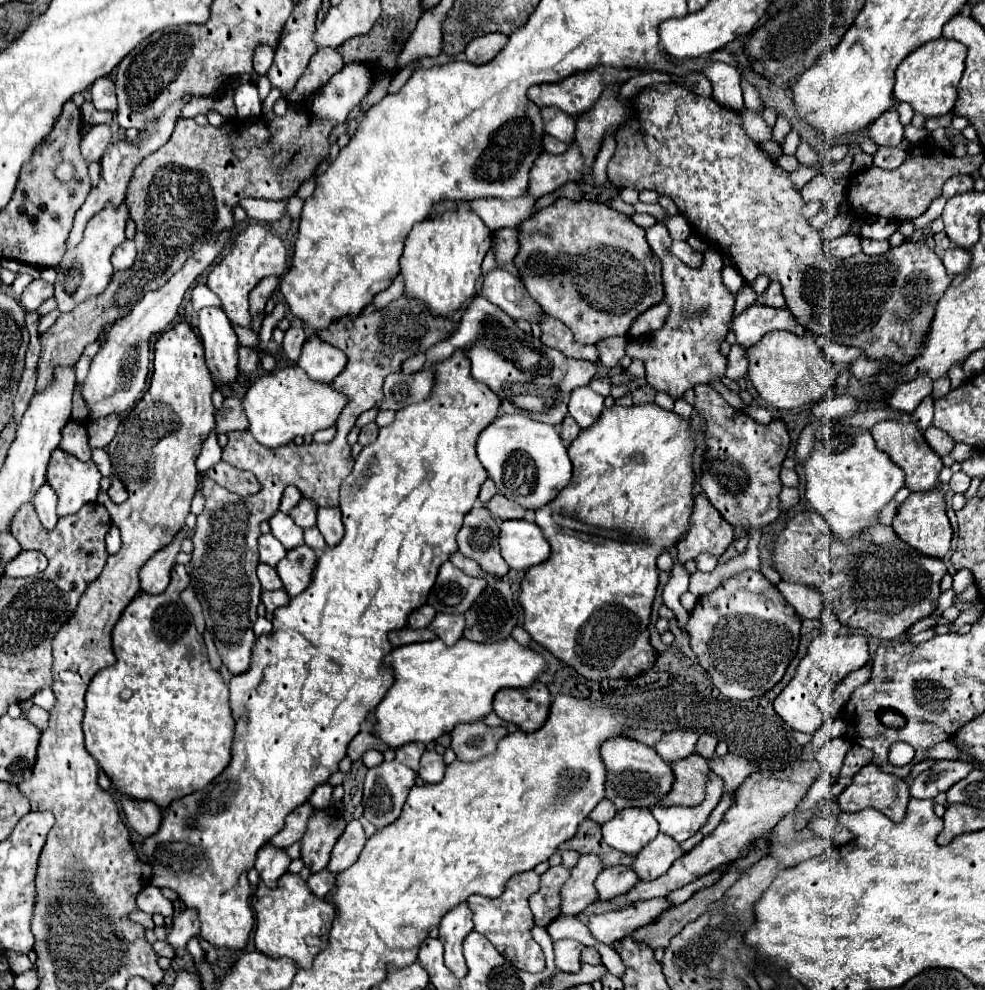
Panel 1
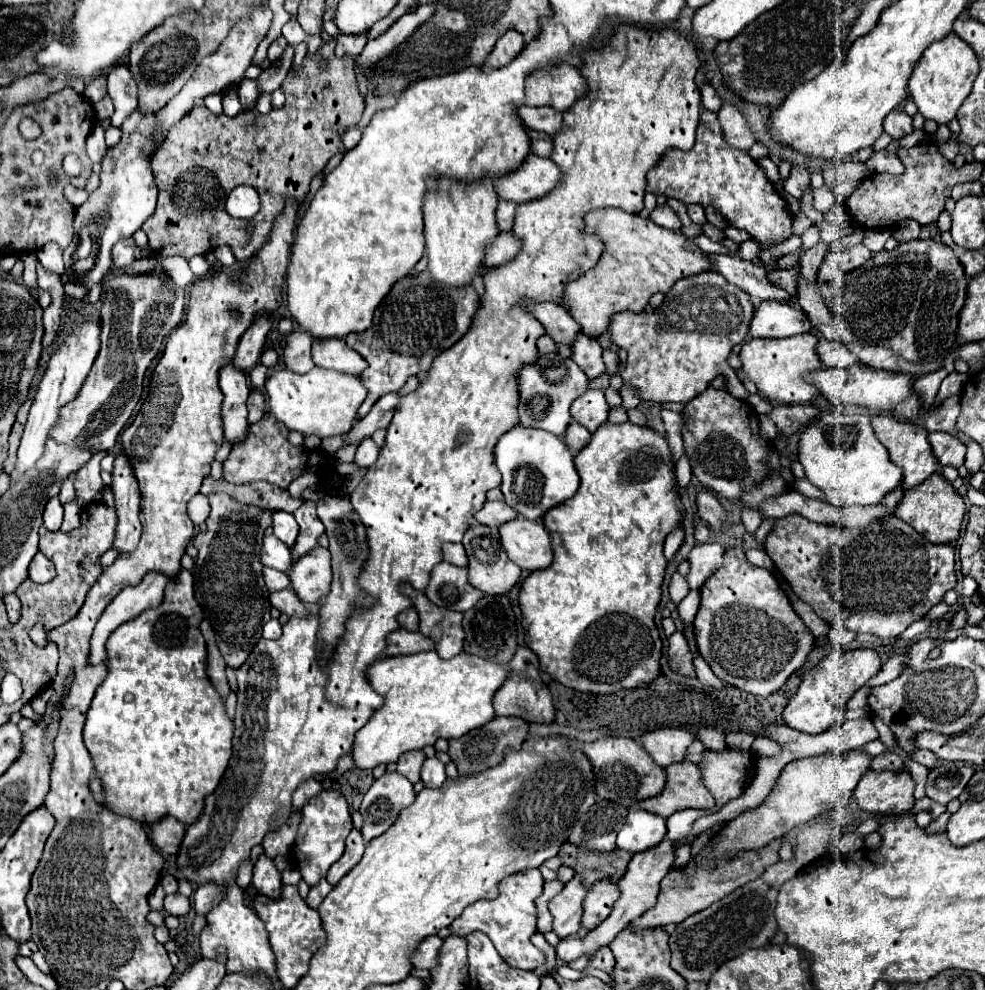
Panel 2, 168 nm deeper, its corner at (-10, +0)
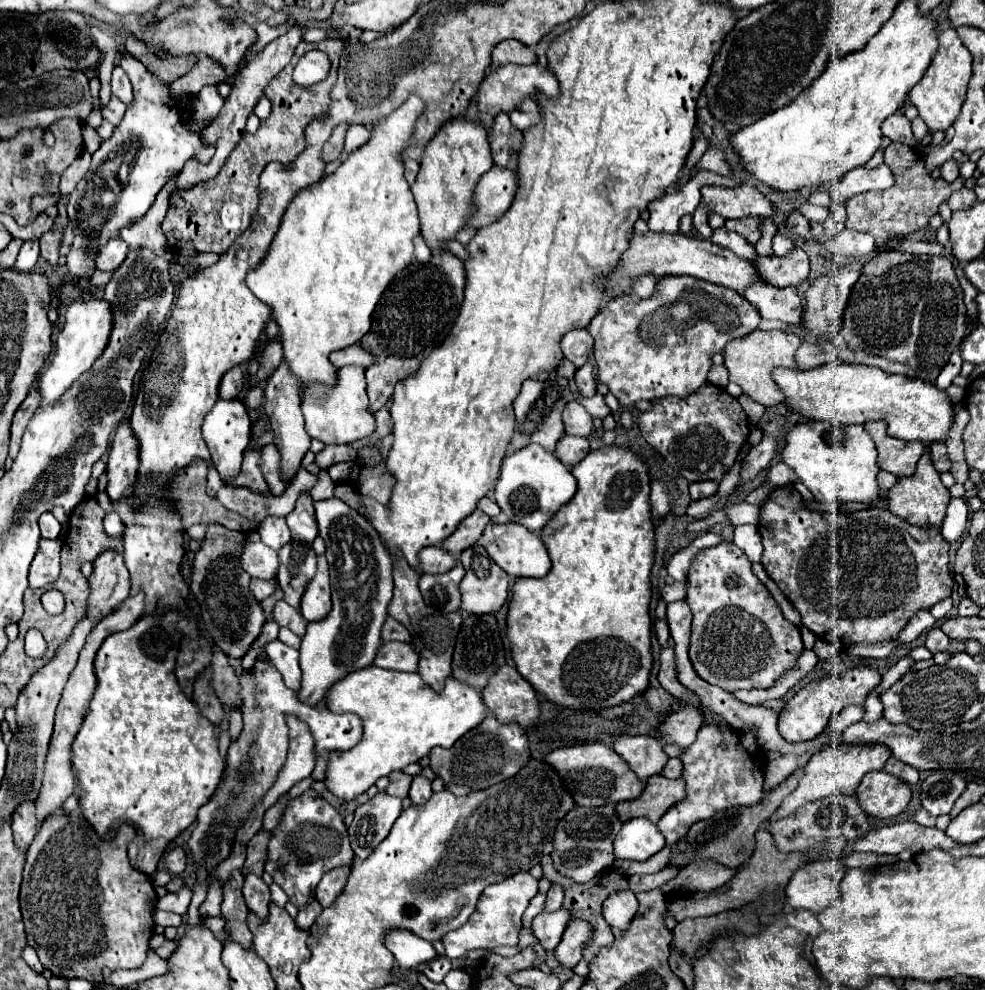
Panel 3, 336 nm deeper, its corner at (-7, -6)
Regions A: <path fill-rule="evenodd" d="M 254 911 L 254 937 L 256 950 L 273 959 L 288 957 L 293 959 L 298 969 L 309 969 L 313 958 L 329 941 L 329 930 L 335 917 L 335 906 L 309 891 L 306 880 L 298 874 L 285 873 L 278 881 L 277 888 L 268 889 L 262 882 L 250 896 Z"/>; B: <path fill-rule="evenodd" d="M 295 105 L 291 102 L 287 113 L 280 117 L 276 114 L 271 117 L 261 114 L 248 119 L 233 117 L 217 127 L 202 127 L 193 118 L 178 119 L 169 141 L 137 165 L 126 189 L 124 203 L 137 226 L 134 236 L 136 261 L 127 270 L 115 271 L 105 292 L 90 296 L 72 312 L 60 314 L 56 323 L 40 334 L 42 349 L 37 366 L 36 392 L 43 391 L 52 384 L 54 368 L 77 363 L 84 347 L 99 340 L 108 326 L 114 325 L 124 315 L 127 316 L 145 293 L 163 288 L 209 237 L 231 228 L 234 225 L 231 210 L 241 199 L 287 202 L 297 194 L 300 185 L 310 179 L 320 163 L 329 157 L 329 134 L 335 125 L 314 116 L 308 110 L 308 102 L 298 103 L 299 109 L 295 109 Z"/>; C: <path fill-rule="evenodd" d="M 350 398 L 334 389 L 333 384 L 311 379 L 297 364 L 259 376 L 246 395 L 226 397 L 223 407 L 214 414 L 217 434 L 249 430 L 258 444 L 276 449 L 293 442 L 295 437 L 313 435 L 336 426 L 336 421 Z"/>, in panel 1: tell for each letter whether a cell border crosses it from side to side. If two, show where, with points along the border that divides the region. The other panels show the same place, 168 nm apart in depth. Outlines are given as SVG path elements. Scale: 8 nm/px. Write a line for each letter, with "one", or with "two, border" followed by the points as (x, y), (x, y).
A: one
B: one
C: two, border (243, 397), (241, 407), (248, 421), (248, 429)

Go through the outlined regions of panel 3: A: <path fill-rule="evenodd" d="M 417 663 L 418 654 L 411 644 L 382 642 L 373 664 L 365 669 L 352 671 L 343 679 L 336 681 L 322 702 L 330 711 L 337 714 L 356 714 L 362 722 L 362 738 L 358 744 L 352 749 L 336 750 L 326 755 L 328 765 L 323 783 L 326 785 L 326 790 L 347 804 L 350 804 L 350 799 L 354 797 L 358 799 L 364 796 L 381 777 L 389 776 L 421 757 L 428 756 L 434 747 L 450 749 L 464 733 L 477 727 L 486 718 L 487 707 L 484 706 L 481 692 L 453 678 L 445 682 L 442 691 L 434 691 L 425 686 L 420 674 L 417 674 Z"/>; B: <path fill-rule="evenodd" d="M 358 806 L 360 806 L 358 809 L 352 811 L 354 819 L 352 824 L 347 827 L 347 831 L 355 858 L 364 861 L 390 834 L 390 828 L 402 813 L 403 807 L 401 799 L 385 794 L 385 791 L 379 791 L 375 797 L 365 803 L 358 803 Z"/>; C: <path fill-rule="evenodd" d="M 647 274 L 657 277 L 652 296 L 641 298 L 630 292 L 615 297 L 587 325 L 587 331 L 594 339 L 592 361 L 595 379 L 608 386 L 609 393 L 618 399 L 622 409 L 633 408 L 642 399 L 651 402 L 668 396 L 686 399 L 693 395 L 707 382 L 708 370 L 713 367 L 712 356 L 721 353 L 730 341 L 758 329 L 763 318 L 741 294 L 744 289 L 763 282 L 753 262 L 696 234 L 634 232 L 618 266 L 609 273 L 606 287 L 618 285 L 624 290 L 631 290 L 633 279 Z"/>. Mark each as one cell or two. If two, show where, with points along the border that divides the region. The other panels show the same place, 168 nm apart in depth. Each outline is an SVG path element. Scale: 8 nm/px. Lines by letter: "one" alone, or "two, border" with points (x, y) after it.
A: two, border (372, 664), (385, 669), (416, 672)
B: one
C: two, border (657, 278), (665, 274), (695, 276), (718, 285), (726, 286), (740, 293)

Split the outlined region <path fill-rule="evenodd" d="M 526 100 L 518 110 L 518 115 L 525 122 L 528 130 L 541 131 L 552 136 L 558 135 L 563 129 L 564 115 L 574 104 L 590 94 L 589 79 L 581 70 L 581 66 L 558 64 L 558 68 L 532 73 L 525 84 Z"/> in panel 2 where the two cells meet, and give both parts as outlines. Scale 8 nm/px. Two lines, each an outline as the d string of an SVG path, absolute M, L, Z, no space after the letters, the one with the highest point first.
M562 63L553 70L535 72L527 77L525 93L527 106L548 106L567 112L590 94L590 84L581 66Z
M524 104L518 110L518 115L525 122L528 130L541 131L554 136L563 129L563 112L555 108L548 106L530 107Z

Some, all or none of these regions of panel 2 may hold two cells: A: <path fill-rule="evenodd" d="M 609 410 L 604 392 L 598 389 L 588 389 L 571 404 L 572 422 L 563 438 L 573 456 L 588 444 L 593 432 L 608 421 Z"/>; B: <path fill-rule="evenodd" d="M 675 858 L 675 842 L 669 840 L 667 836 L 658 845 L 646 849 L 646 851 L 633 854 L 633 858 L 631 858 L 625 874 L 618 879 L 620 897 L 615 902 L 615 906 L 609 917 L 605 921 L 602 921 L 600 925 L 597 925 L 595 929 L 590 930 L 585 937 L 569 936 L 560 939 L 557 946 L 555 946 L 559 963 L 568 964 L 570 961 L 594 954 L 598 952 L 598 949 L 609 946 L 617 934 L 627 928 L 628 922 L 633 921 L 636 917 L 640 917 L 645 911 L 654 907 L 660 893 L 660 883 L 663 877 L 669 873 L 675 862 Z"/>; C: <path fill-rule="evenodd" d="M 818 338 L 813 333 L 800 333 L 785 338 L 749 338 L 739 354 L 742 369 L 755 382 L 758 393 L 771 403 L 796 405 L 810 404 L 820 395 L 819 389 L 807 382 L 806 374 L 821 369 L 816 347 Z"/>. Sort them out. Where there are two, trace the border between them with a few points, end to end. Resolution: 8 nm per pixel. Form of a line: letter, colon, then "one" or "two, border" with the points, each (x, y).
A: two, border (572, 420), (577, 420), (591, 434)
B: one
C: one

